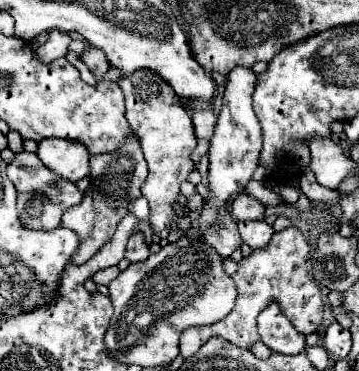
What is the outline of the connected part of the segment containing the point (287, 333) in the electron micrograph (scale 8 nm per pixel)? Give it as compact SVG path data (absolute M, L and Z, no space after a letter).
M276 304L264 308L258 318L258 334L260 340L272 350L280 354L300 354L304 350L304 334L300 334L280 312Z

